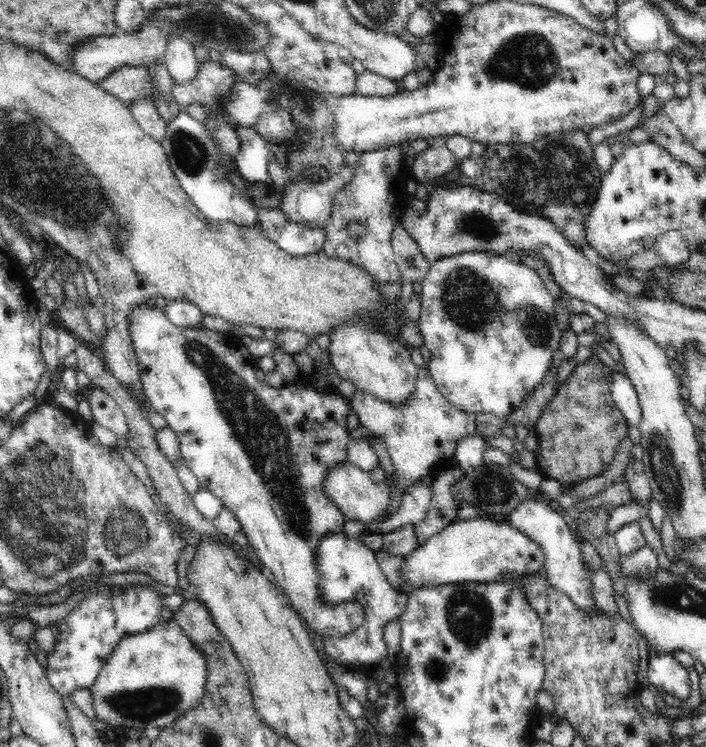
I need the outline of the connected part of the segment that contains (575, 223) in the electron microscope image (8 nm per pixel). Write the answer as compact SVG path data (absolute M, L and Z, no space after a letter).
M574 130L562 132L558 135L548 135L532 144L498 144L490 143L481 154L484 162L481 175L481 188L484 191L496 193L504 202L514 206L514 209L528 213L537 211L540 215L548 217L562 235L578 249L589 246L584 234L584 221L590 212L590 205L595 199L600 177L605 172L600 172L593 157L593 145L588 141L588 132Z

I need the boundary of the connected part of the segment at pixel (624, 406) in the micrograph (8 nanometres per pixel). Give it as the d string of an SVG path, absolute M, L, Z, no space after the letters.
M618 370L613 371L610 392L617 408L623 413L627 424L639 427L642 419L642 408L631 378Z

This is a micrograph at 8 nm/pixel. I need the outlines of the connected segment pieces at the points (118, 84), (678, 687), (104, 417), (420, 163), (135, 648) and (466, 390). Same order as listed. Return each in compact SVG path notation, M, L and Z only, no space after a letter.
M120 66L99 84L106 92L117 96L118 100L130 104L142 97L151 97L151 83L155 81L155 70Z
M656 655L649 660L649 682L664 692L674 703L684 704L690 698L690 674L670 655Z
M96 387L86 399L90 404L93 424L100 424L116 434L122 434L127 440L130 430L128 421L116 399L100 387Z
M443 145L439 148L429 146L418 153L409 165L418 184L429 185L432 180L455 172L458 163L460 160L456 158L456 155L446 145Z
M170 619L154 625L149 631L126 635L120 640L103 662L94 684L88 689L96 718L106 721L108 725L128 728L155 726L162 729L202 700L203 693L206 692L206 659L182 627Z
M462 252L462 254L454 256L445 256L431 263L429 272L422 280L421 296L421 314L419 320L419 328L423 335L424 345L430 351L430 362L426 368L429 369L431 377L435 382L436 388L444 395L444 398L457 406L458 409L473 413L495 416L506 416L512 410L516 410L521 402L526 400L526 397L542 382L546 376L550 365L552 365L553 353L559 349L562 341L562 330L558 328L556 321L556 300L550 295L550 292L545 288L542 277L536 270L524 265L520 260L514 260L507 255L502 255L494 252Z

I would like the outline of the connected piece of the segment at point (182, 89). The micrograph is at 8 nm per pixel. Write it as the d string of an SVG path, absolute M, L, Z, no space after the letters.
M213 61L197 62L197 70L198 78L194 82L172 85L173 98L185 108L190 102L200 102L210 110L222 110L220 100L233 90L234 80L237 79L235 72Z

